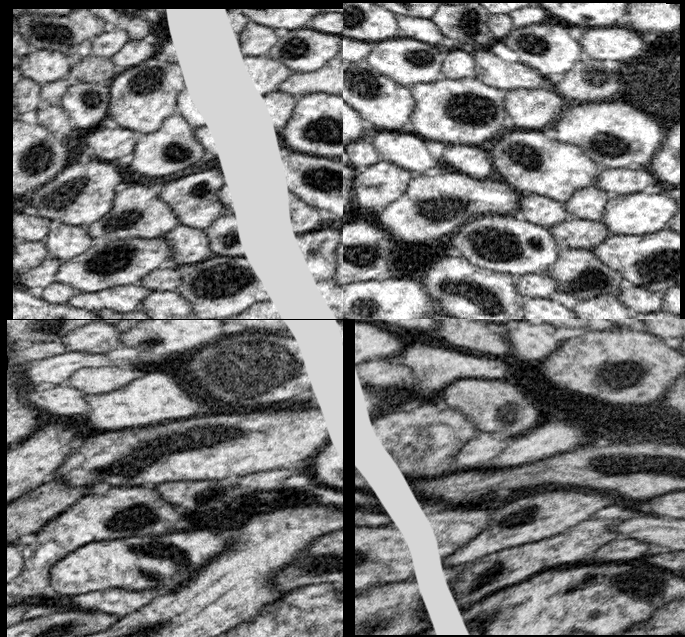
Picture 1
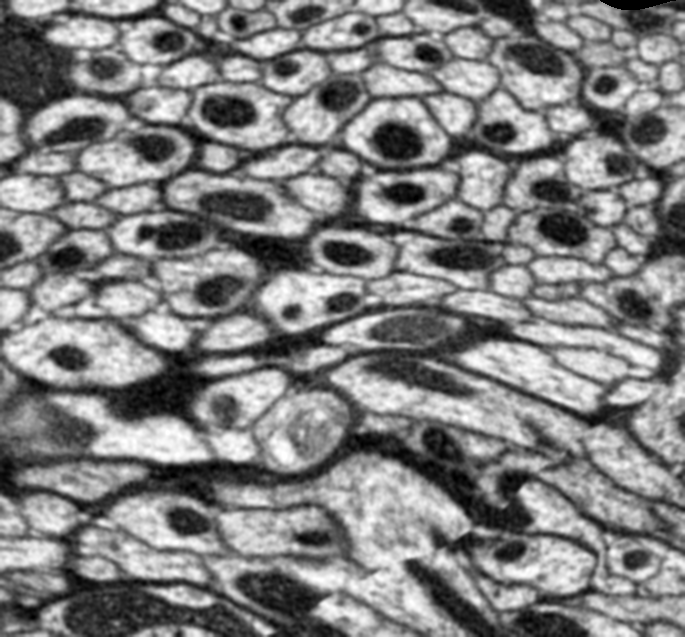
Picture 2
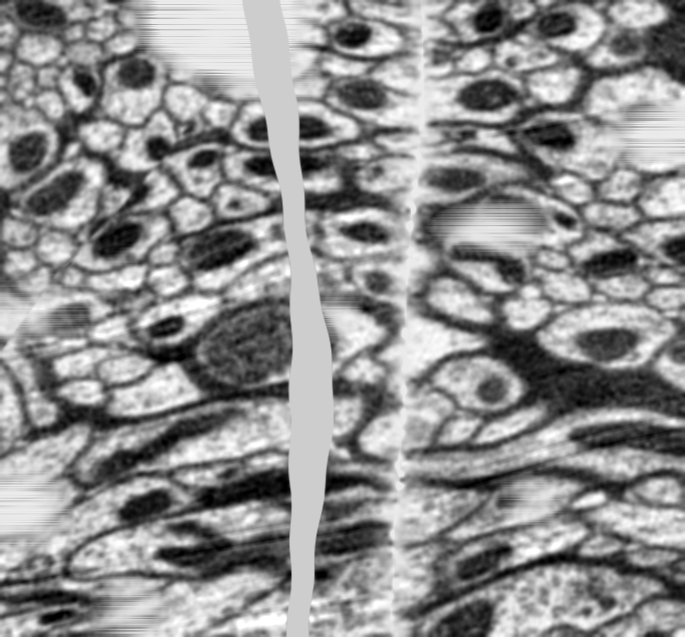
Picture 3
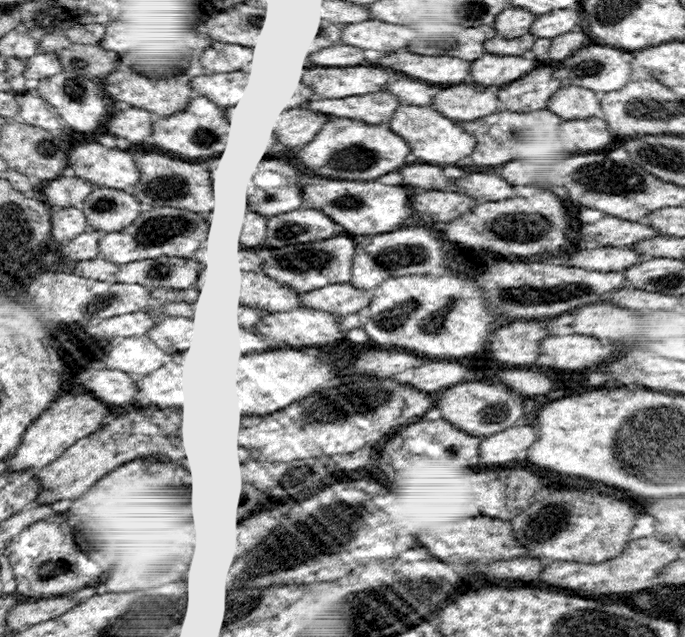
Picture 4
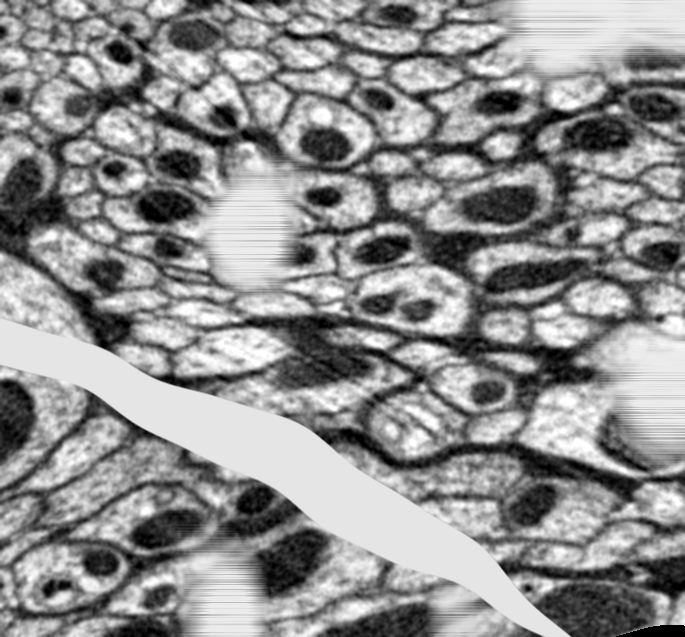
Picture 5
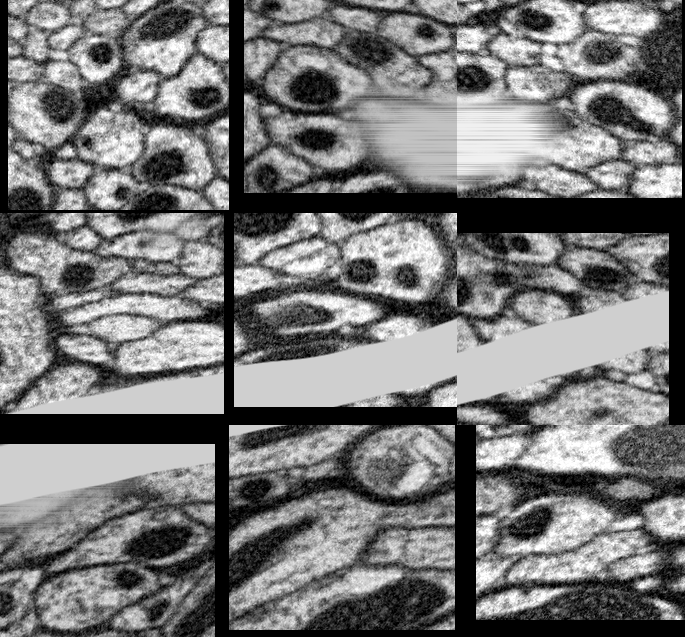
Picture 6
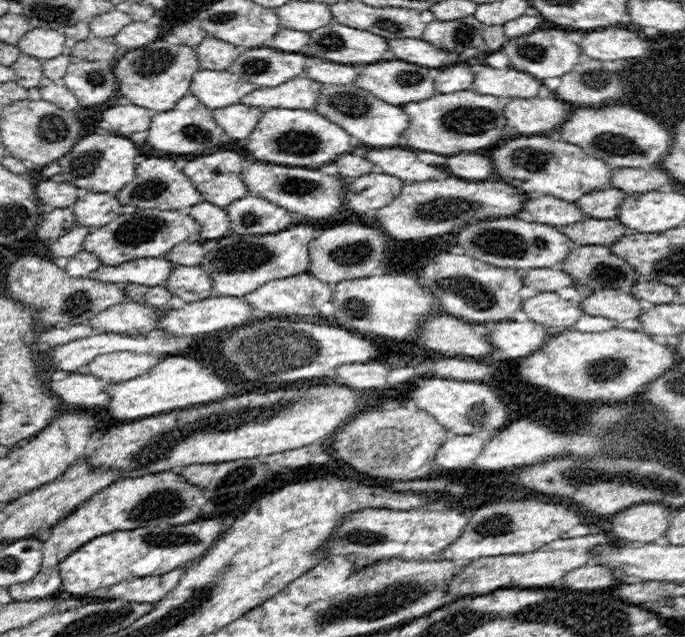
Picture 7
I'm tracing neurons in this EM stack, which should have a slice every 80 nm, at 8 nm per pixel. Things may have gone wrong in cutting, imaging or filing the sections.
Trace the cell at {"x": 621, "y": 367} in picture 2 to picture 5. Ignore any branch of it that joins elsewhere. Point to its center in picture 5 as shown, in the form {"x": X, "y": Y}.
{"x": 169, "y": 333}

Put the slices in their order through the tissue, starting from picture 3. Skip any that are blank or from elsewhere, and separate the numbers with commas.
3, 1, 7, 2, 6, 5, 4

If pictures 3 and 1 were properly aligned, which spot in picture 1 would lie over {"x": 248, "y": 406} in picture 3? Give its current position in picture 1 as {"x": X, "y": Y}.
{"x": 236, "y": 423}

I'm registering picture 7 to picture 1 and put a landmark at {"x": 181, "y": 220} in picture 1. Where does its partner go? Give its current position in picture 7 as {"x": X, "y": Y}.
{"x": 198, "y": 195}

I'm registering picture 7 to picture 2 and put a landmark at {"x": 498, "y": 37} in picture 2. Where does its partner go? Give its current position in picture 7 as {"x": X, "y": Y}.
{"x": 194, "y": 46}

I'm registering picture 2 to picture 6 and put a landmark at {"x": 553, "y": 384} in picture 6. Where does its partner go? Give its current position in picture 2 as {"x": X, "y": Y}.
{"x": 121, "y": 328}

